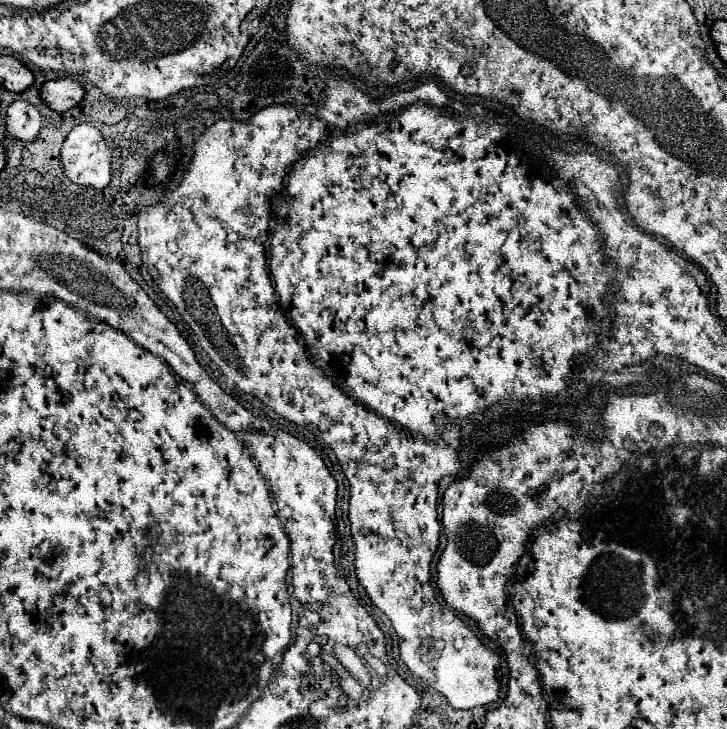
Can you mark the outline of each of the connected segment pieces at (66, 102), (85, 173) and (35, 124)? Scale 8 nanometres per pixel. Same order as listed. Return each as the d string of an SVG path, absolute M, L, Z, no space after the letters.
M75 78L49 80L41 88L41 96L55 112L67 112L83 100L85 88Z
M79 124L67 134L61 162L71 182L82 187L105 188L113 174L113 154L93 124Z
M15 100L9 108L7 108L7 134L19 140L35 140L39 136L41 130L41 122L43 116L37 110L37 106L33 106L27 100Z

